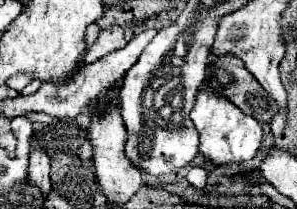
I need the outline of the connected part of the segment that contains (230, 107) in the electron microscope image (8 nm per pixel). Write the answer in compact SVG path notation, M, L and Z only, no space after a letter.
M209 85L201 87L201 91L197 95L197 103L191 111L191 119L201 135L199 153L205 159L209 159L213 165L227 165L231 161L249 161L263 147L261 123L253 117L247 117L225 97L221 97L221 95L217 97L217 93L213 93L213 89Z

